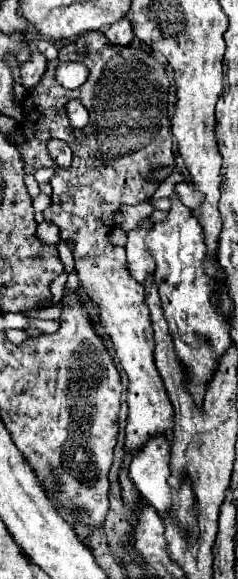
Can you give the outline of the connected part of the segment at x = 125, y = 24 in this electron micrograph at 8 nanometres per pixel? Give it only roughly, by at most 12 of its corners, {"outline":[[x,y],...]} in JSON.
{"outline":[[130,22],[112,24],[106,38],[112,46],[128,46],[134,38]]}

